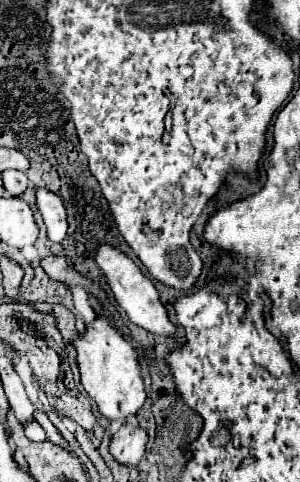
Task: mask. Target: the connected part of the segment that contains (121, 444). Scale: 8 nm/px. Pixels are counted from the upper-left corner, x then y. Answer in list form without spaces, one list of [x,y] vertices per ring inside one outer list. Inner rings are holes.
[[[124,424],[112,436],[110,452],[120,464],[138,464],[140,458],[146,454],[146,442],[148,434],[144,428]]]

